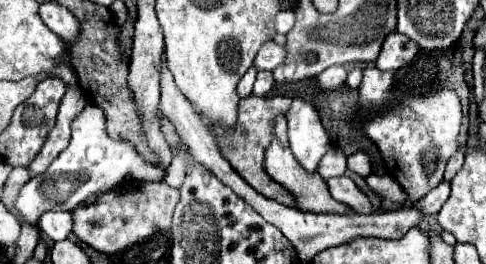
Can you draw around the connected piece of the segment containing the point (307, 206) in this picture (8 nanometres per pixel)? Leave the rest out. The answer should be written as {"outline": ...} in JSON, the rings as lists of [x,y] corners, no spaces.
{"outline":[[[282,113],[276,115],[274,121],[274,133],[272,133],[272,141],[264,153],[264,171],[280,185],[284,185],[298,201],[298,209],[300,211],[328,211],[328,213],[346,213],[348,207],[344,203],[338,203],[336,199],[332,199],[332,195],[328,193],[326,181],[318,175],[318,173],[308,173],[292,155],[290,145],[288,145],[288,137],[286,137],[286,117]]]}

